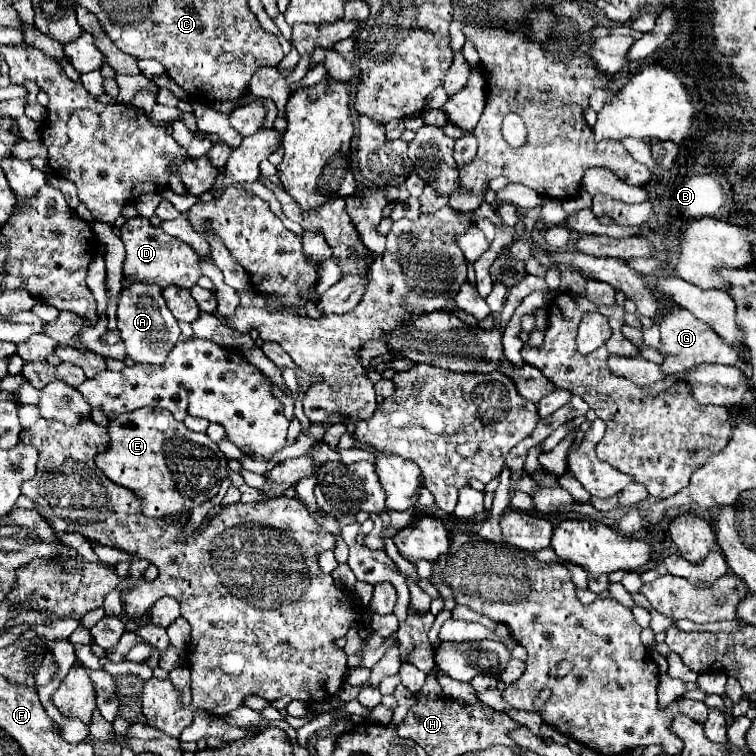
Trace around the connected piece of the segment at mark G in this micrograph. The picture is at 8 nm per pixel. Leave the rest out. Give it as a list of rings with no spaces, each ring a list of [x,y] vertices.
[[[676,308],[660,318],[660,334],[662,334],[660,350],[668,354],[668,358],[662,364],[666,374],[686,372],[690,368],[698,368],[700,364],[726,364],[726,366],[744,364],[738,350],[726,344],[706,322],[694,318],[694,314],[686,312],[684,308]]]

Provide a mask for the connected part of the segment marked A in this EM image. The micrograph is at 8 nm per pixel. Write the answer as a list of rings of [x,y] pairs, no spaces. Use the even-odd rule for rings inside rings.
[[[132,280],[118,296],[118,330],[126,344],[128,358],[140,364],[162,364],[180,338],[180,328],[172,312],[166,308],[162,290],[156,284]]]

